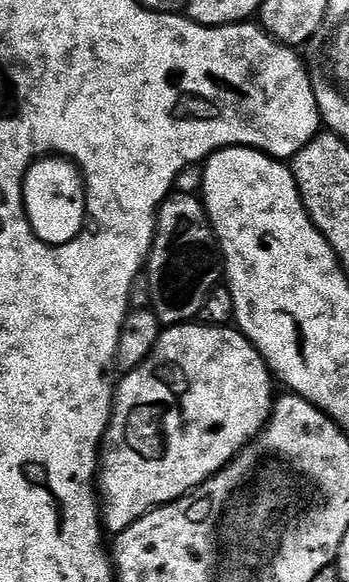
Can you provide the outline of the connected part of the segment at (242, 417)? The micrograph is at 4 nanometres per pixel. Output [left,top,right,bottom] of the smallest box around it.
[97,323,277,535]

